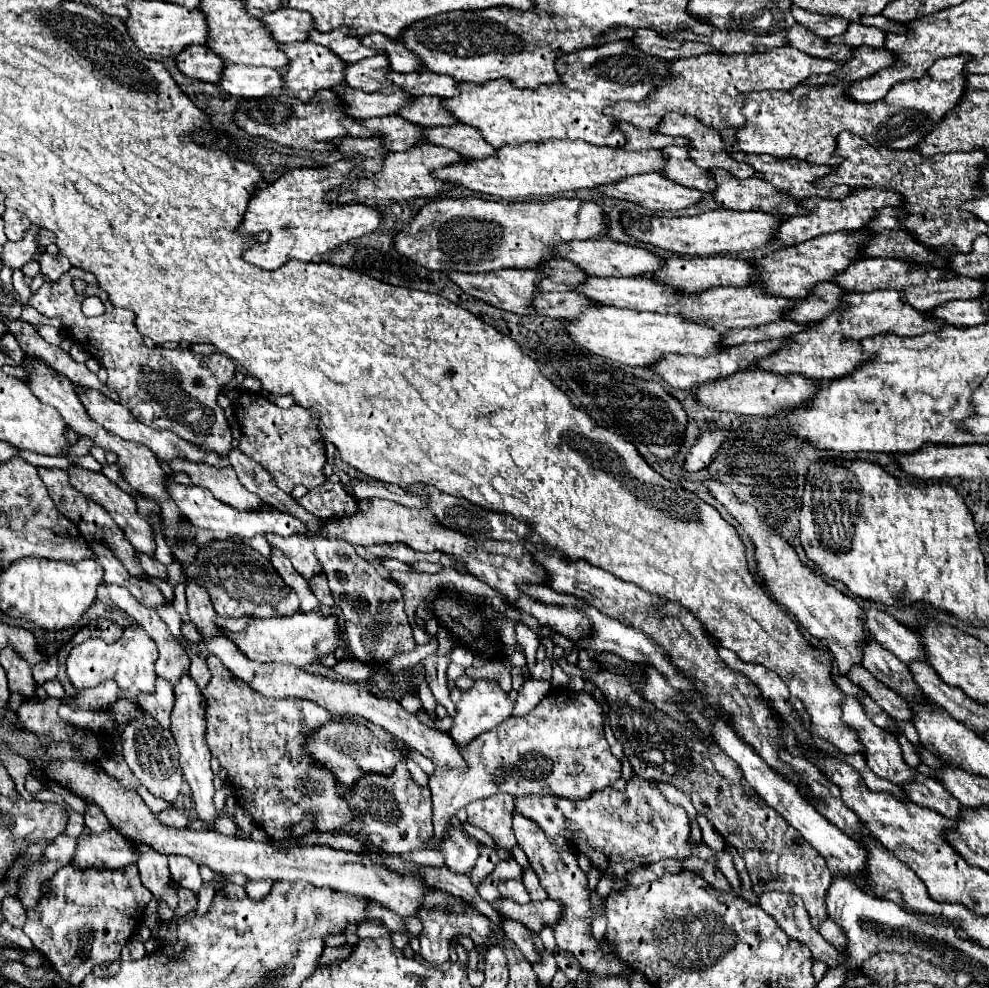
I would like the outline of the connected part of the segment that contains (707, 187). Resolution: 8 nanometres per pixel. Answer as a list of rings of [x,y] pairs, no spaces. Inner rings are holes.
[[[667,145],[661,153],[663,153],[663,157],[667,157],[667,169],[663,169],[663,173],[671,181],[677,181],[679,185],[687,185],[687,187],[699,189],[703,193],[713,193],[715,181],[709,177],[709,171],[697,167],[689,159],[687,147]]]

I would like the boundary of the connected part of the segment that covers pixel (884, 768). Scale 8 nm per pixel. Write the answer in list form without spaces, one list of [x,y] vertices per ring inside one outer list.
[[[847,695],[847,697],[845,697],[845,703],[843,703],[843,721],[849,723],[849,725],[859,733],[859,741],[861,741],[861,743],[865,745],[865,749],[867,749],[867,751],[865,751],[865,755],[867,755],[867,765],[869,765],[869,769],[871,769],[877,777],[887,779],[887,781],[891,781],[891,783],[895,783],[895,785],[907,785],[907,783],[911,783],[911,781],[915,779],[915,775],[917,775],[919,771],[917,771],[915,767],[909,767],[909,765],[905,763],[899,741],[897,741],[891,733],[883,731],[881,727],[873,725],[873,723],[867,719],[867,715],[865,715],[859,699],[853,697],[853,695]]]

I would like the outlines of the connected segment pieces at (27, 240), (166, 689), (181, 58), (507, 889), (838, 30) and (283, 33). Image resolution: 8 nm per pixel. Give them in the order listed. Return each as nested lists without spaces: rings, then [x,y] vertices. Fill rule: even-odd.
[[[31,225],[25,233],[25,237],[17,243],[13,241],[7,241],[3,245],[3,253],[1,253],[1,261],[3,265],[7,265],[9,269],[21,269],[25,263],[31,261],[35,249],[37,249],[37,241],[35,241],[35,233],[39,231],[37,225]]]
[[[157,679],[157,689],[153,695],[149,695],[147,699],[141,699],[139,705],[159,721],[159,725],[163,725],[165,729],[171,731],[171,709],[175,705],[173,701],[175,693],[173,687],[165,681],[165,679]]]
[[[191,45],[189,49],[183,49],[183,53],[175,55],[175,63],[183,75],[207,83],[217,83],[223,69],[223,61],[205,49],[205,45]]]
[[[522,880],[502,882],[501,885],[499,885],[499,893],[501,893],[501,897],[511,897],[511,899],[515,899],[519,904],[526,904],[530,901],[529,894]]]
[[[791,7],[791,15],[795,17],[795,21],[803,27],[807,27],[811,33],[815,33],[817,37],[829,39],[835,35],[841,35],[847,29],[847,21],[841,17],[825,17],[825,15],[817,15],[817,13],[809,13],[803,11],[799,7]]]
[[[277,9],[275,13],[263,15],[261,21],[277,43],[305,41],[307,33],[313,29],[311,17],[297,9]]]

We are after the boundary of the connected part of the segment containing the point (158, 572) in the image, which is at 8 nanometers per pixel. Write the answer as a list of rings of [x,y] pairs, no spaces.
[[[137,553],[137,559],[141,561],[141,565],[143,565],[143,569],[147,571],[147,575],[165,581],[165,577],[167,577],[167,567],[165,567],[163,563],[159,563],[157,559],[151,559],[151,557],[143,555],[143,553]]]

